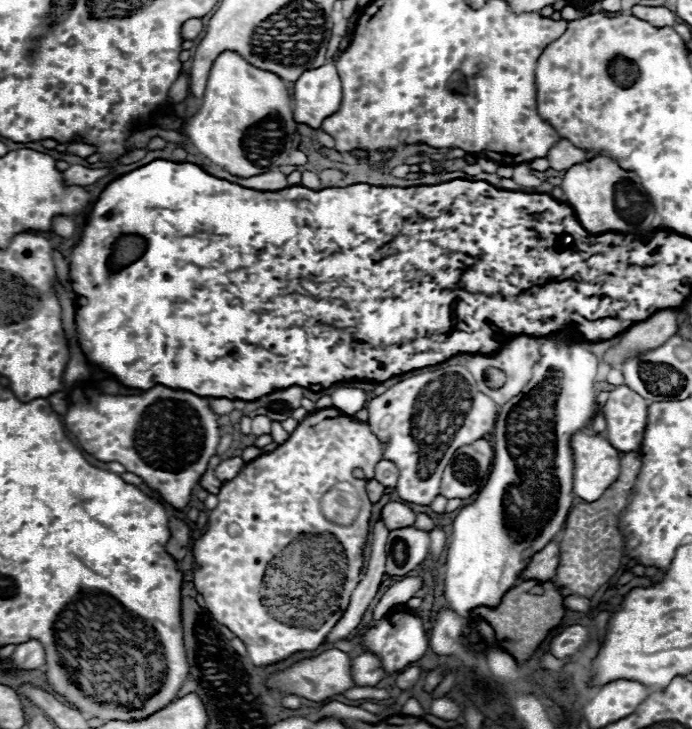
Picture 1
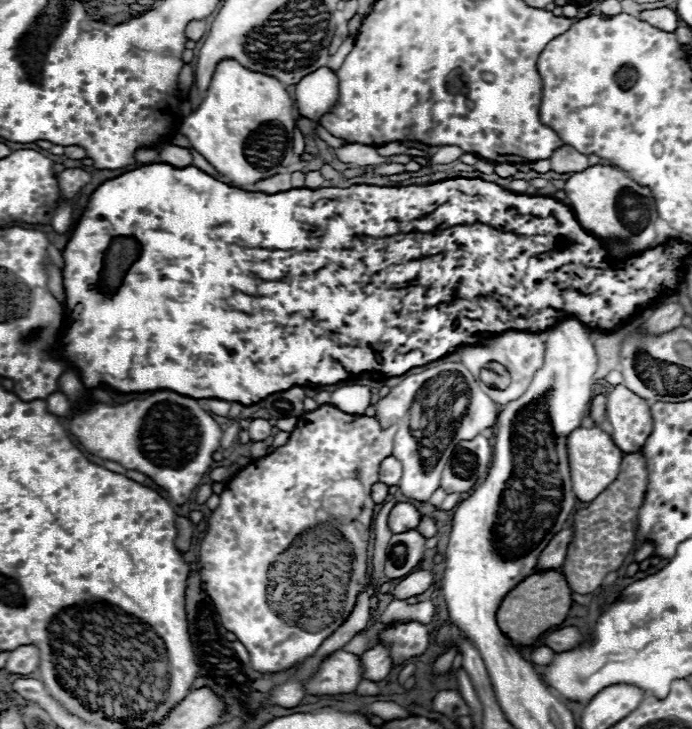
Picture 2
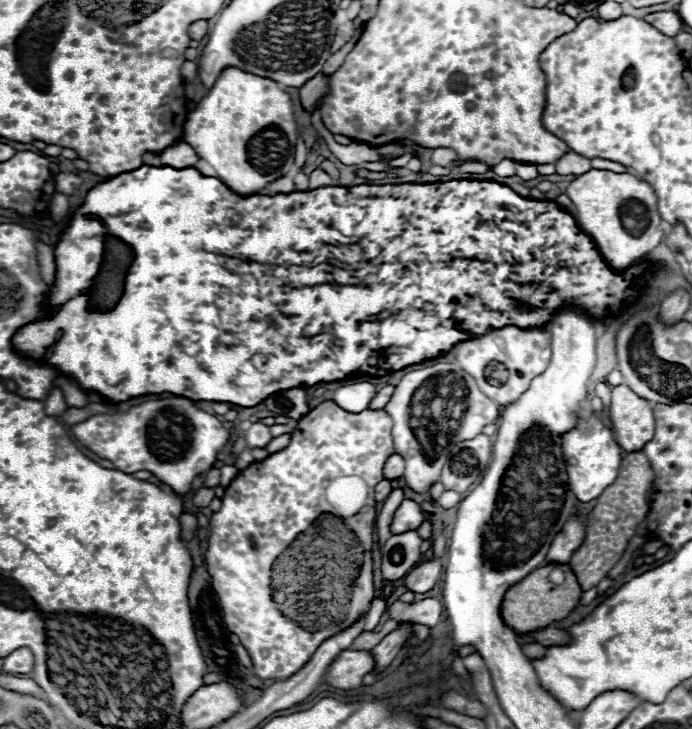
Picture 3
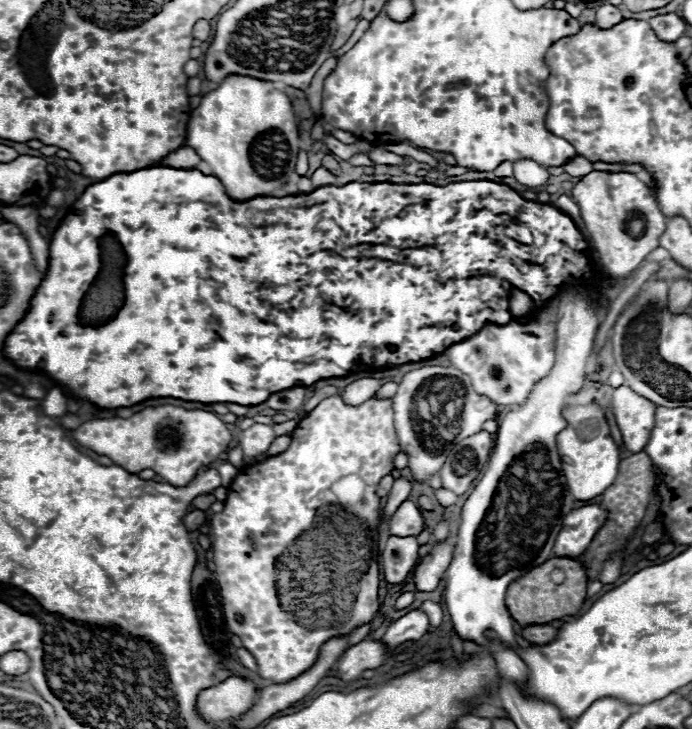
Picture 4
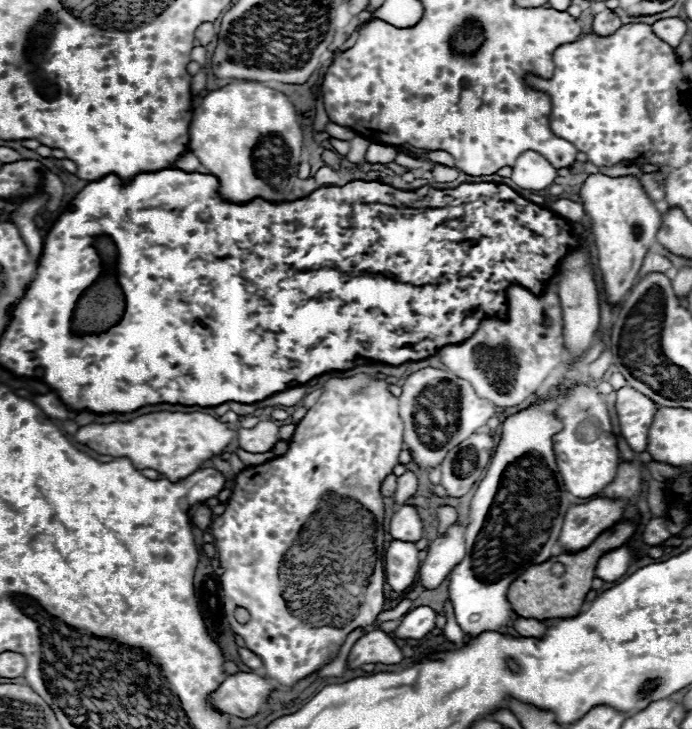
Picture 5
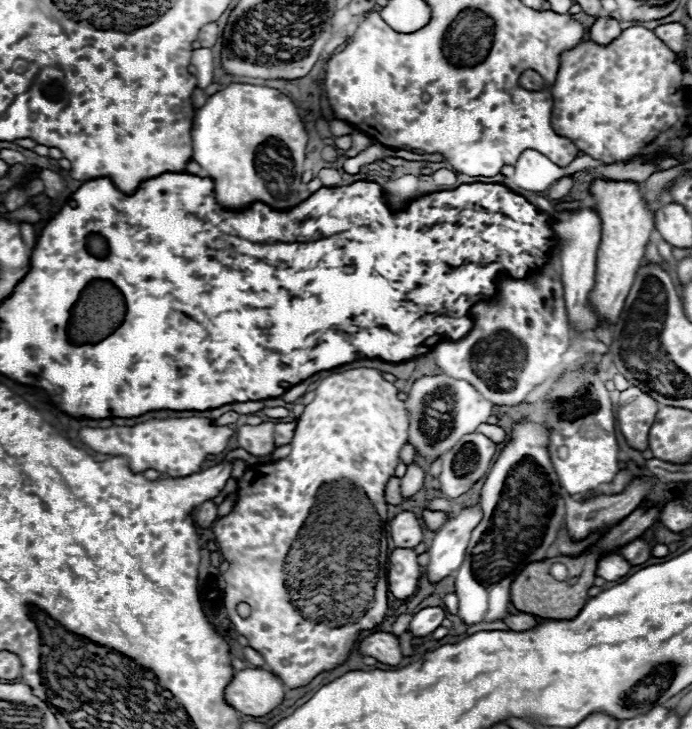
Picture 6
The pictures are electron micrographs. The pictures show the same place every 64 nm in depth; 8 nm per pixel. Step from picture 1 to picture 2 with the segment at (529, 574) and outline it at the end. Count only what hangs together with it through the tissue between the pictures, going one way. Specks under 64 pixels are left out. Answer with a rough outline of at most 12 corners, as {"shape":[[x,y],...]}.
{"shape":[[572,526],[560,530],[540,554],[536,572],[558,570],[574,536]]}

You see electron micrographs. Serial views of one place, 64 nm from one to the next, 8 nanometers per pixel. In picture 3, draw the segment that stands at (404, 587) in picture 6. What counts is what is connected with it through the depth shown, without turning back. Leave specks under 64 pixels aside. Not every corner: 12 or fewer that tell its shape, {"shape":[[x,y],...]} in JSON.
{"shape":[[412,530],[384,544],[382,574],[404,578],[420,560],[422,538]]}

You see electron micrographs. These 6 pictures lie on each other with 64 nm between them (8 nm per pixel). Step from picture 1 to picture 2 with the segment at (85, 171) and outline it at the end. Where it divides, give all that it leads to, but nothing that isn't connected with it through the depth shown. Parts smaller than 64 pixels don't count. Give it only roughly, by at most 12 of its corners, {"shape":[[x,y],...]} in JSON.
{"shape":[[70,168],[58,174],[60,194],[74,194],[90,182],[82,168]]}

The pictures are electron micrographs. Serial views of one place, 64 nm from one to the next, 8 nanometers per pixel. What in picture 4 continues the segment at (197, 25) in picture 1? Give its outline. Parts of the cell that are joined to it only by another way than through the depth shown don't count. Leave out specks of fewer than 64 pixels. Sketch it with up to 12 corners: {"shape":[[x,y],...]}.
{"shape":[[198,20],[192,36],[206,42],[212,34],[208,20]]}

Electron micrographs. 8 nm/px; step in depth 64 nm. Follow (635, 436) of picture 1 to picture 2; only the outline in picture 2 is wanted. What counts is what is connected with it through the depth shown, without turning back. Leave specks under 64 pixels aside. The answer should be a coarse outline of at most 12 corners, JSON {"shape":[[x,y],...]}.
{"shape":[[624,384],[608,394],[606,418],[626,454],[652,434],[648,402]]}

